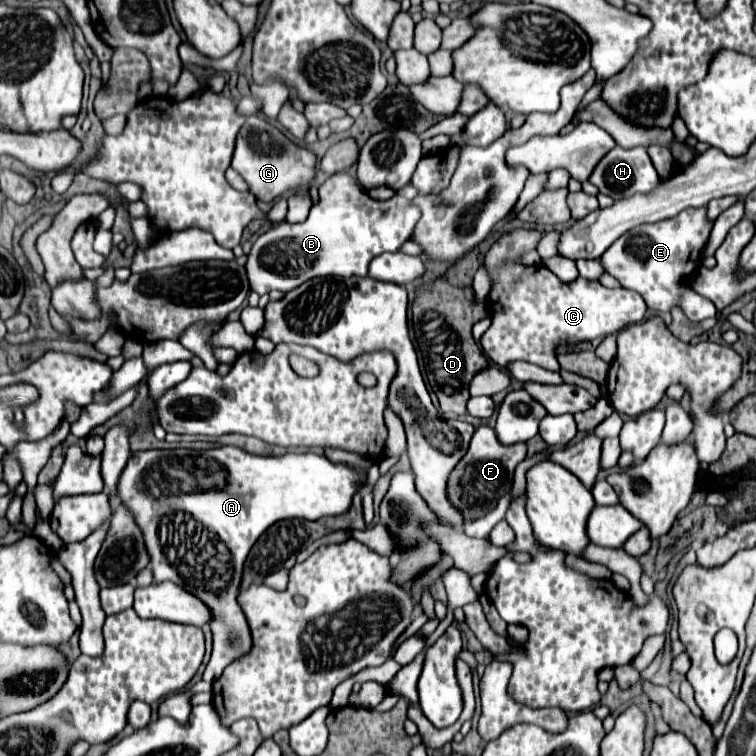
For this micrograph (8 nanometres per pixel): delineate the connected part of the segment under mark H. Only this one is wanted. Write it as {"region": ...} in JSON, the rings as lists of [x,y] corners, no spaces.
{"region":[[[616,145],[596,165],[588,181],[596,185],[600,193],[618,199],[652,191],[660,183],[660,177],[644,147],[624,149]]]}

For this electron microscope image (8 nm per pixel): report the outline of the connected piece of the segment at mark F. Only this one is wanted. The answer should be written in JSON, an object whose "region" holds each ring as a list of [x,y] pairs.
{"region":[[[486,425],[476,429],[476,433],[470,441],[468,453],[456,465],[456,469],[452,471],[450,481],[448,481],[448,497],[464,513],[466,521],[484,517],[484,513],[488,513],[496,507],[500,497],[504,497],[510,491],[514,471],[516,471],[518,463],[522,463],[526,459],[526,455],[528,455],[528,447],[524,443],[506,447],[498,441],[494,429],[490,429]]]}

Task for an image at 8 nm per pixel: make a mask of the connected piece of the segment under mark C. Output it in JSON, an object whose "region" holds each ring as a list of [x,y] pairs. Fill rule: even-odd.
{"region":[[[526,229],[512,231],[508,235],[500,237],[500,241],[496,241],[492,245],[492,249],[488,251],[486,261],[484,261],[488,273],[494,279],[494,287],[488,295],[488,309],[492,313],[492,325],[482,335],[480,343],[484,347],[484,353],[490,357],[490,361],[502,369],[506,369],[512,361],[526,361],[526,363],[559,372],[560,366],[555,353],[558,343],[577,344],[578,341],[594,341],[594,339],[606,337],[610,333],[616,333],[616,331],[624,329],[626,325],[640,323],[640,321],[644,321],[644,315],[646,315],[646,303],[636,291],[628,291],[622,287],[606,289],[598,281],[590,281],[584,277],[578,277],[572,283],[564,283],[546,267],[520,265],[518,263],[520,255],[526,251],[532,251],[536,247],[536,243],[540,241],[540,237],[542,235],[538,231],[526,231]]]}

